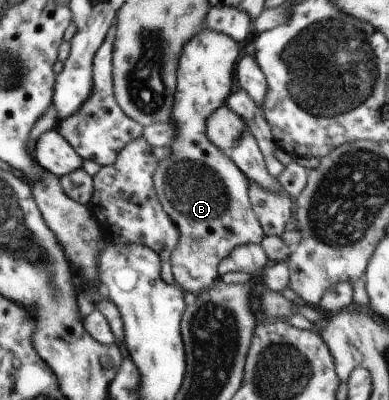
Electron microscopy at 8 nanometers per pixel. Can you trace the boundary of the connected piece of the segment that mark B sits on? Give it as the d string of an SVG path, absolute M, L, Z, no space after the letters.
M205 25L204 28L201 28L191 41L187 41L187 43L183 45L176 72L176 93L171 119L176 124L177 129L176 139L170 146L173 150L173 155L158 163L158 169L154 174L154 187L156 195L158 196L158 201L161 203L161 206L163 207L165 213L167 213L167 216L179 227L180 230L180 241L178 247L173 251L170 258L173 281L175 281L176 285L183 292L190 292L195 295L214 286L214 282L219 278L219 276L217 276L217 271L215 271L215 267L220 265L219 261L227 257L227 255L235 249L235 247L244 244L260 244L265 236L256 214L252 211L250 200L248 199L248 177L237 168L237 165L235 165L235 163L228 157L227 153L223 153L223 151L219 150L215 145L212 145L211 141L208 141L205 130L205 121L207 120L207 117L209 117L213 111L216 111L224 106L228 96L231 94L233 77L236 72L238 61L241 59L241 50L242 46L237 41L234 41L231 37L228 37L222 32L218 32L217 30L207 27L207 25Z

